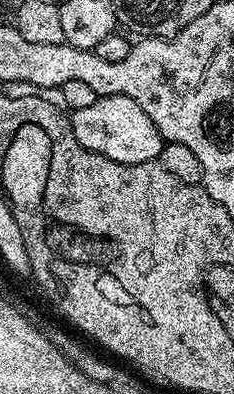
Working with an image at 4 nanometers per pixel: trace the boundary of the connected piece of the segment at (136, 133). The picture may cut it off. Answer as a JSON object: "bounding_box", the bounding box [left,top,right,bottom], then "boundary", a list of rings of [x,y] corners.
{"bounding_box":[70,96,164,164],"boundary":[[[98,96],[94,104],[71,111],[70,125],[76,141],[90,152],[98,152],[118,164],[155,162],[164,147],[164,137],[154,128],[154,120],[134,104],[130,96]]]}

